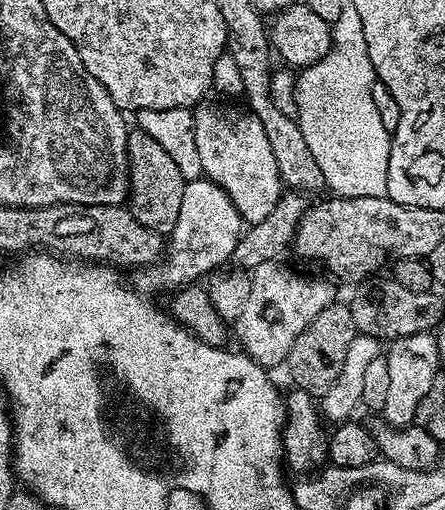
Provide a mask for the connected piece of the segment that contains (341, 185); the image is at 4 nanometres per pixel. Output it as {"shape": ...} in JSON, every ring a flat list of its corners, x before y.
{"shape":[[355,26,355,38,343,38,343,34,332,30,331,51,312,66,302,67,295,79,295,114,305,136,305,144,309,144,309,152,313,152,313,160,317,160,325,176,326,189,340,198,387,197,392,131,381,124,381,115,373,105,371,86,376,80,375,69,365,48,365,28,359,30,359,26]]}

